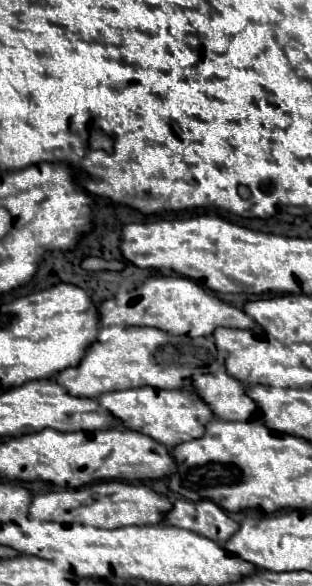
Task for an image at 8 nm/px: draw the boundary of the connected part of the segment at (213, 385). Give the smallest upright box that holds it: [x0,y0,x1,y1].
[193,371,261,421]

